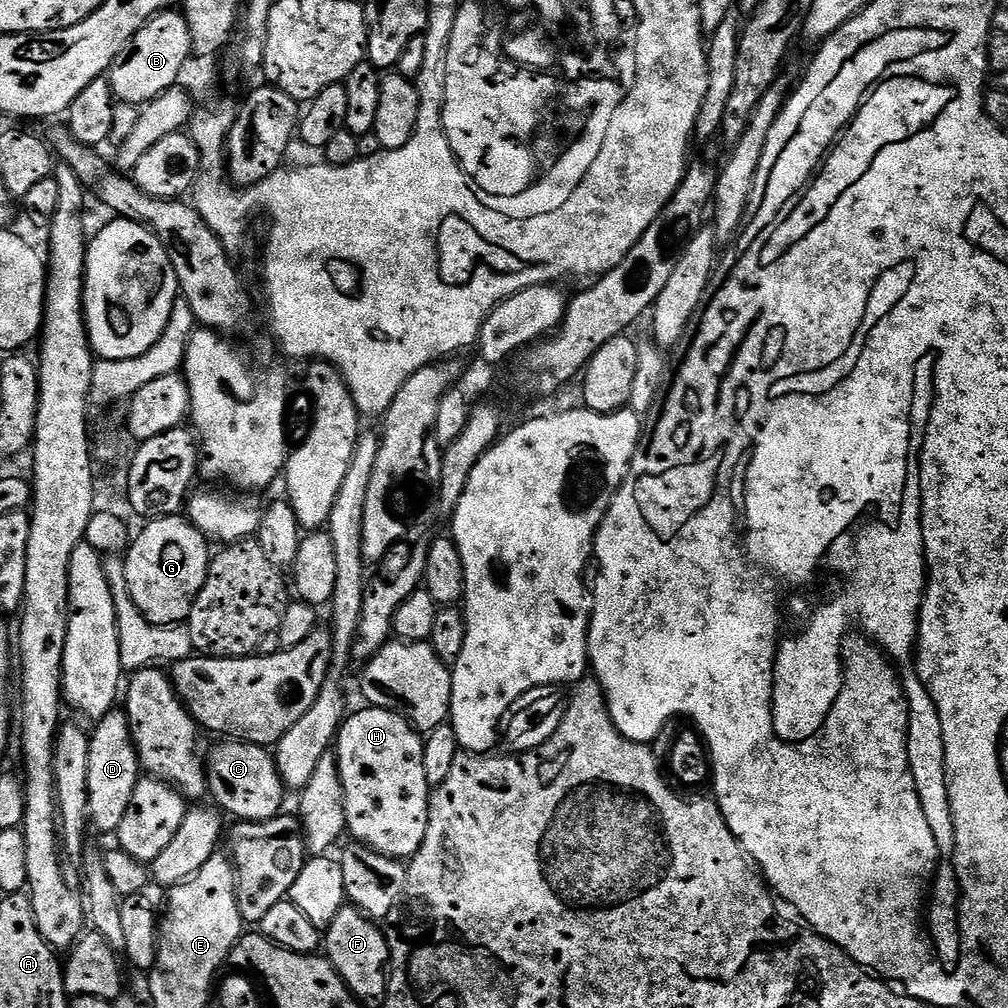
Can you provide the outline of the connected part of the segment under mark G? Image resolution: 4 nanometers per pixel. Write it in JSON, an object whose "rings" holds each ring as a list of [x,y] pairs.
{"rings":[[[183,515],[157,516],[145,524],[122,560],[130,598],[151,624],[184,624],[208,577],[210,541]]]}

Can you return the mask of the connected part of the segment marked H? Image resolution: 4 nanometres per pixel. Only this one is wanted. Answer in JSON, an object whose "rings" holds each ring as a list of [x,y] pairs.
{"rings":[[[364,706],[361,712],[353,716],[351,713],[341,724],[334,741],[334,751],[342,778],[347,835],[352,836],[355,843],[365,844],[395,860],[407,861],[422,846],[428,825],[430,785],[426,782],[426,770],[422,770],[424,741],[421,733],[397,712]]]}

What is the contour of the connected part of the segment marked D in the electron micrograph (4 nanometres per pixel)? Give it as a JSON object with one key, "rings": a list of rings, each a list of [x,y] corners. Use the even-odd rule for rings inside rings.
{"rings":[[[127,711],[107,712],[101,720],[95,721],[90,732],[90,774],[86,782],[90,794],[88,819],[95,831],[97,828],[100,832],[116,833],[118,826],[122,826],[126,806],[130,806],[134,786],[141,778],[140,756],[136,752],[136,743],[132,740],[132,727]]]}

